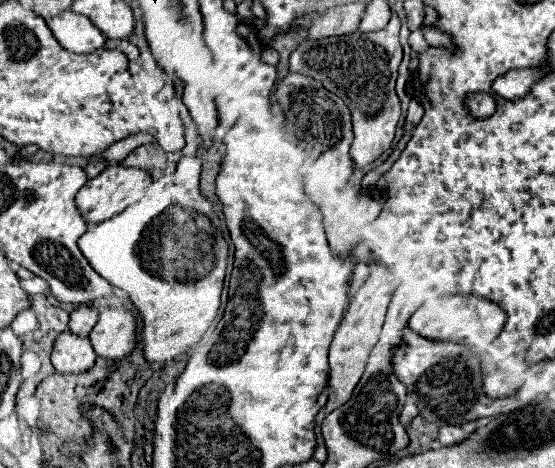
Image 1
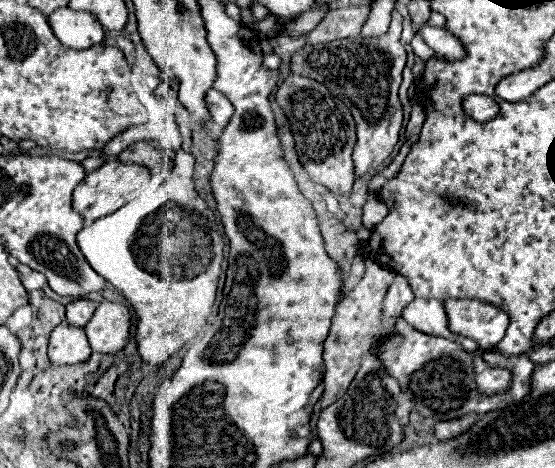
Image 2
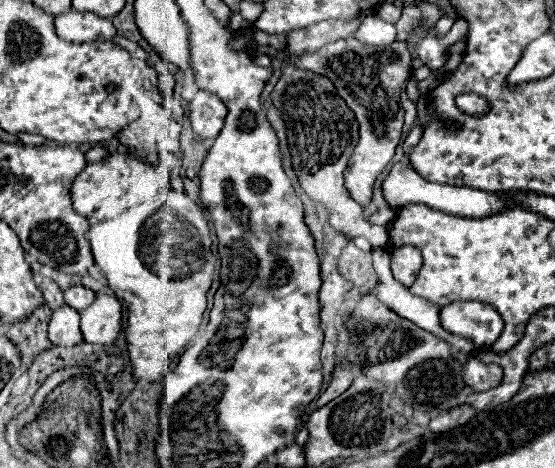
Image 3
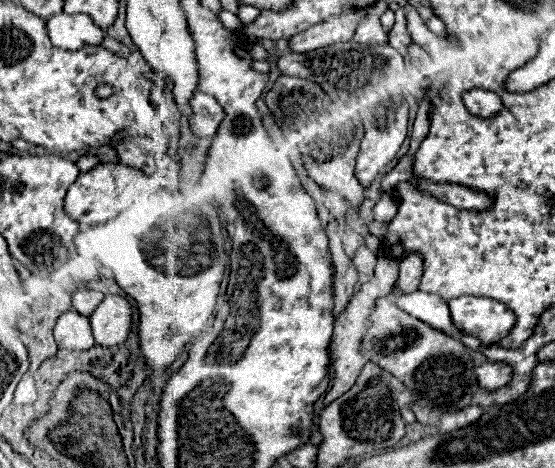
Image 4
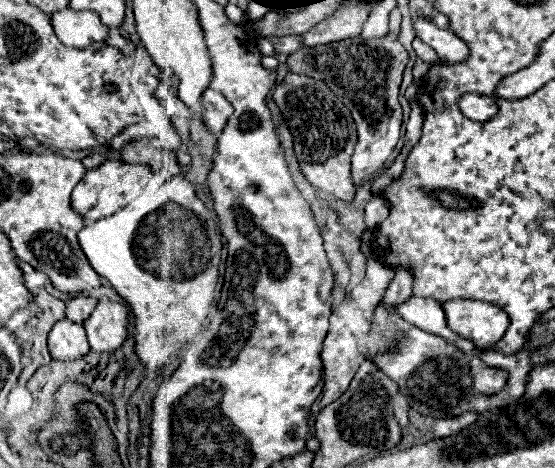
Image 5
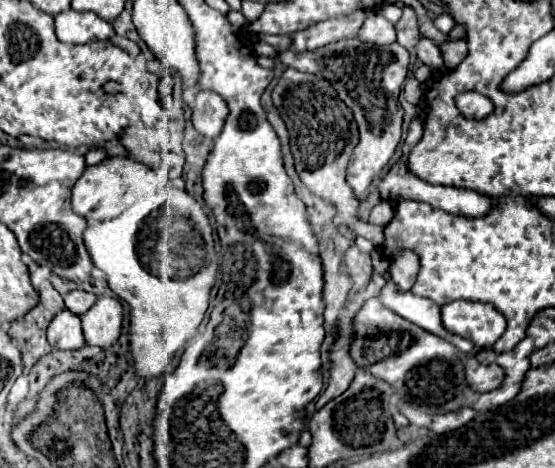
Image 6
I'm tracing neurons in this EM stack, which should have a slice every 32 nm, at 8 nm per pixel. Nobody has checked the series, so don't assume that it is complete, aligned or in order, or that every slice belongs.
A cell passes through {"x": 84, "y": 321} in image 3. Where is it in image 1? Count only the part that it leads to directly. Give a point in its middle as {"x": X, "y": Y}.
{"x": 114, "y": 335}

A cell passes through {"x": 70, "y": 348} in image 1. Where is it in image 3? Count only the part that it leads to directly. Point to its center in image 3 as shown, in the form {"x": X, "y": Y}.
{"x": 64, "y": 328}

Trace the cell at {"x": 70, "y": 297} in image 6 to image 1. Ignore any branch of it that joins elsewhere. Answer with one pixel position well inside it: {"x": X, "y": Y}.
{"x": 83, "y": 318}

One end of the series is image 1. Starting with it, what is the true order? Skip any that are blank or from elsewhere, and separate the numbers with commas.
1, 2, 5, 4, 6, 3

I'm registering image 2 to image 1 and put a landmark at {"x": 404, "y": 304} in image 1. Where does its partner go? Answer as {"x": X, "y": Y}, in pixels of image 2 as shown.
{"x": 400, "y": 302}

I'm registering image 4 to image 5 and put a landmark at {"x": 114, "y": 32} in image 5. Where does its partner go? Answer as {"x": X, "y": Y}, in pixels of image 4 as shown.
{"x": 107, "y": 36}

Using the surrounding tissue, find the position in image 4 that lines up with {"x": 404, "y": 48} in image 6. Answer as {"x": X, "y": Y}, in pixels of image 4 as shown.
{"x": 398, "y": 52}

